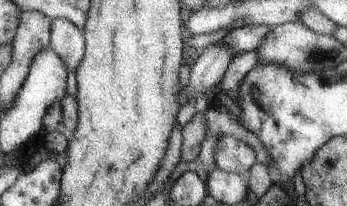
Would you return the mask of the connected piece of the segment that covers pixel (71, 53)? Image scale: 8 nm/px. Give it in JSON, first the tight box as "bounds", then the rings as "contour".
{"bounds":[50,18,85,71],"contour":[[[53,18],[50,25],[50,48],[62,57],[68,67],[75,71],[85,53],[84,31],[65,18]]]}

